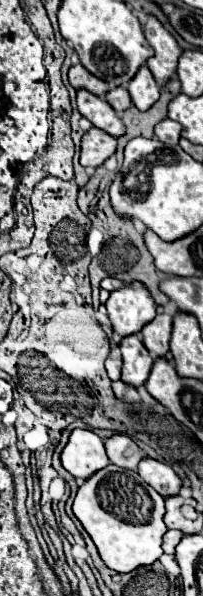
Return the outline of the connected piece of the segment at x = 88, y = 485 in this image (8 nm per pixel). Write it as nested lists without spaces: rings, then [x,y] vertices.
[[[109,464],[91,474],[77,490],[73,514],[95,542],[103,562],[115,572],[131,572],[137,566],[151,566],[161,554],[161,536],[167,532],[163,522],[163,496],[151,488],[135,470]]]

